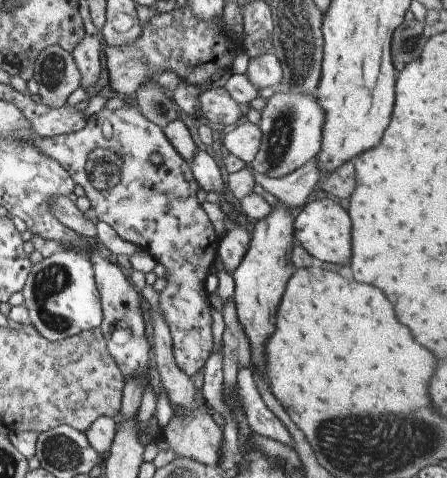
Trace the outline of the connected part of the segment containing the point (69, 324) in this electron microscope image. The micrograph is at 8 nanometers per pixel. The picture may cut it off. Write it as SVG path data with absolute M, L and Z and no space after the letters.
M69 248L57 251L43 258L30 267L20 293L23 305L28 311L28 321L47 341L64 340L73 334L99 327L102 320L102 309L98 291L94 282L94 271L90 255L80 248Z

